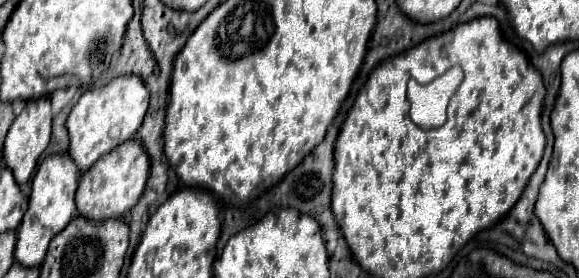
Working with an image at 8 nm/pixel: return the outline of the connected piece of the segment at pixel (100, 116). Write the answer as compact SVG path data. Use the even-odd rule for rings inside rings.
M121 76L99 90L85 92L73 106L67 118L69 132L69 156L75 160L81 172L87 172L103 154L111 152L115 146L133 138L143 122L149 108L149 90L139 76Z

